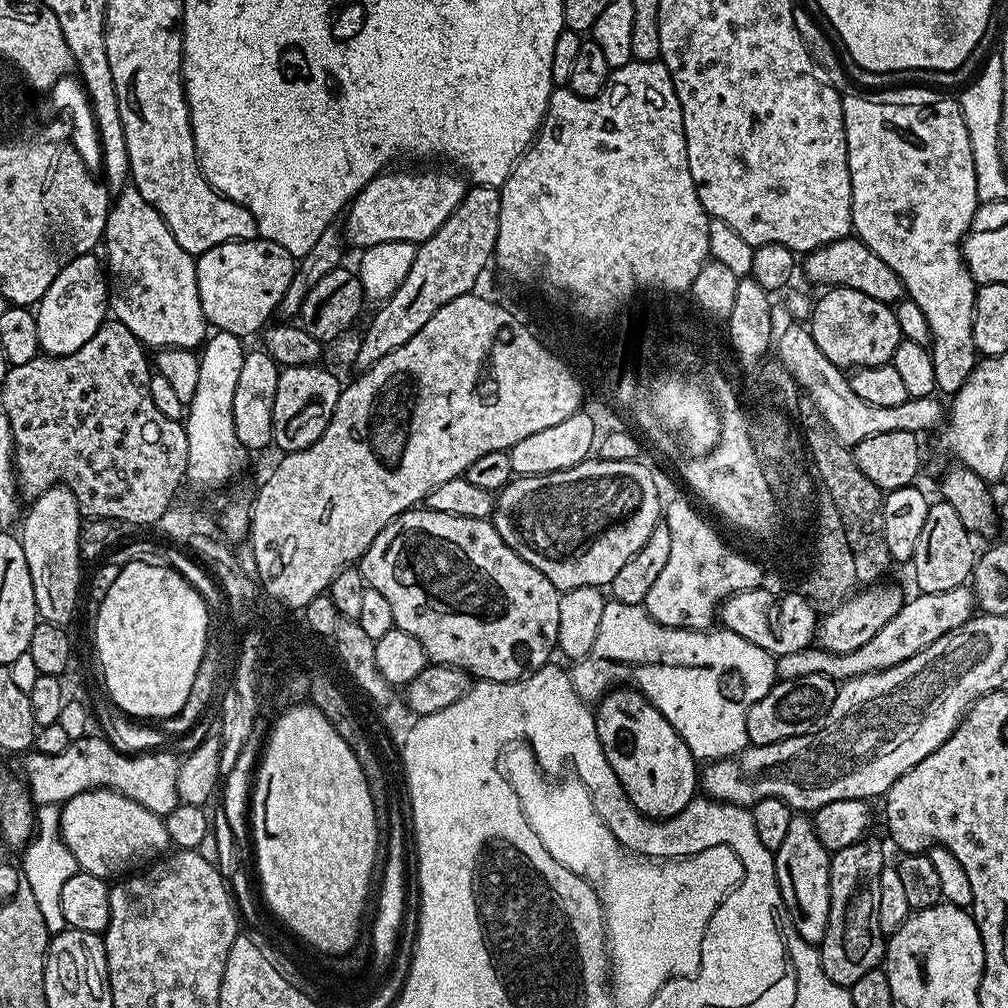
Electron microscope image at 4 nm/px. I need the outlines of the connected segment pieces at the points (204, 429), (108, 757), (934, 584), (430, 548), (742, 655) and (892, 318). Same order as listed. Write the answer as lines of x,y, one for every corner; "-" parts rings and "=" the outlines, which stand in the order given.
213,331
205,339
200,356
198,370
198,390
194,390
194,398
186,406
186,419
183,421
188,443
188,475
187,483
197,484
200,488
220,488
228,484
244,468
246,449
238,442
238,434
234,434
234,389
238,386
238,374
242,371
242,362
246,355
245,341
229,332
=
85,734
71,741
58,754
29,751
23,757
25,760
22,780
37,805
60,806
64,801
84,791
93,788
111,788
163,818
177,806
176,775
180,769
177,757
172,757
166,751
144,750
139,754
125,754
115,743
107,744
100,736
=
943,498
929,503
926,522
922,525
922,535
918,538
918,550
914,550
910,569
916,575
920,592
941,592
963,588
969,583
972,567
976,564
978,548
972,545
973,533
962,526
962,518
=
427,506
413,507
397,516
395,520
391,520
378,534
378,538
370,542
370,546
358,561
358,567
368,586
379,590
390,601
390,610
394,614
396,627
406,630
406,634
414,634
414,638
422,642
422,650
426,650
428,659
433,664
444,664
447,668
461,668
476,680
493,680
505,684
511,680
518,680
537,668
544,667
553,659
558,638
558,602
562,593
560,589
553,586
550,578
546,578
546,574
534,570
530,562
523,560
518,553
510,550
510,546
506,546
506,542
502,542
495,523
491,519
458,518
454,514
438,514
=
609,599
602,610
602,626
598,626
598,638
594,638
594,646
590,646
590,654
586,654
586,658
575,661
571,665
570,675
572,677
572,685
574,686
574,690
578,690
578,694
585,702
599,702
614,688
628,685
635,686
663,714
666,722
670,722
670,726
674,726
674,730
682,738
682,742
686,742
690,754
696,761
711,762
713,760
721,760
727,756
733,756
741,752
743,748
749,747
748,735
746,734
746,714
750,710
750,706
754,706
754,702
761,700
772,688
772,685
776,683
778,679
776,674
776,657
771,656
769,652
764,652
761,647
756,646
753,642
748,642
746,638
742,638
736,633
727,630
716,631
705,630
699,632
693,628
662,626
658,622
654,622
654,618
650,618
648,611
641,605
627,604
626,602
=
832,286
819,301
813,303
810,317
810,331
818,350
830,358
839,368
845,370
855,370
858,368
869,368
879,364
887,364
891,361
894,350
900,345
902,339
898,318
895,311
889,305
878,302
878,298
870,298
870,294
862,294
853,288
842,288

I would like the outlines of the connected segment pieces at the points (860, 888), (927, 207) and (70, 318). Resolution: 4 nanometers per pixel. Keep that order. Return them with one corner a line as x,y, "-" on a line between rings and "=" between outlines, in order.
865,838
854,842
854,846
846,846
846,850
831,853
830,862
830,922
826,926
826,938
820,945
820,965
826,970
828,977
836,984
850,986
862,978
862,974
870,974
870,970
881,967
886,956
886,938
878,926
878,901
880,875
886,867
884,848
873,838
=
848,96
842,99
842,114
844,115
844,129
846,130
846,146
848,147
848,169
850,170
850,182
852,183
852,227
855,235
867,248
874,250
898,278
902,278
907,299
913,300
926,314
926,322
930,322
932,342
930,351
934,362
934,382
942,393
954,394
970,378
970,374
976,369
978,353
974,346
974,306
976,305
976,289
978,287
972,279
967,264
964,263
962,245
964,237
968,235
968,229
972,227
972,219
978,205
978,182
976,181
976,167
974,166
974,154
970,150
970,134
964,125
964,115
960,109
959,99
936,100
933,104
883,104
880,100
867,100
864,96
=
89,254
74,258
74,262
70,262
70,266
63,268
58,278
50,282
50,290
46,290
40,303
35,305
38,342
47,355
74,354
74,350
86,346
86,342
90,342
90,338
94,338
101,324
105,323
110,312
110,280
101,257
97,256

